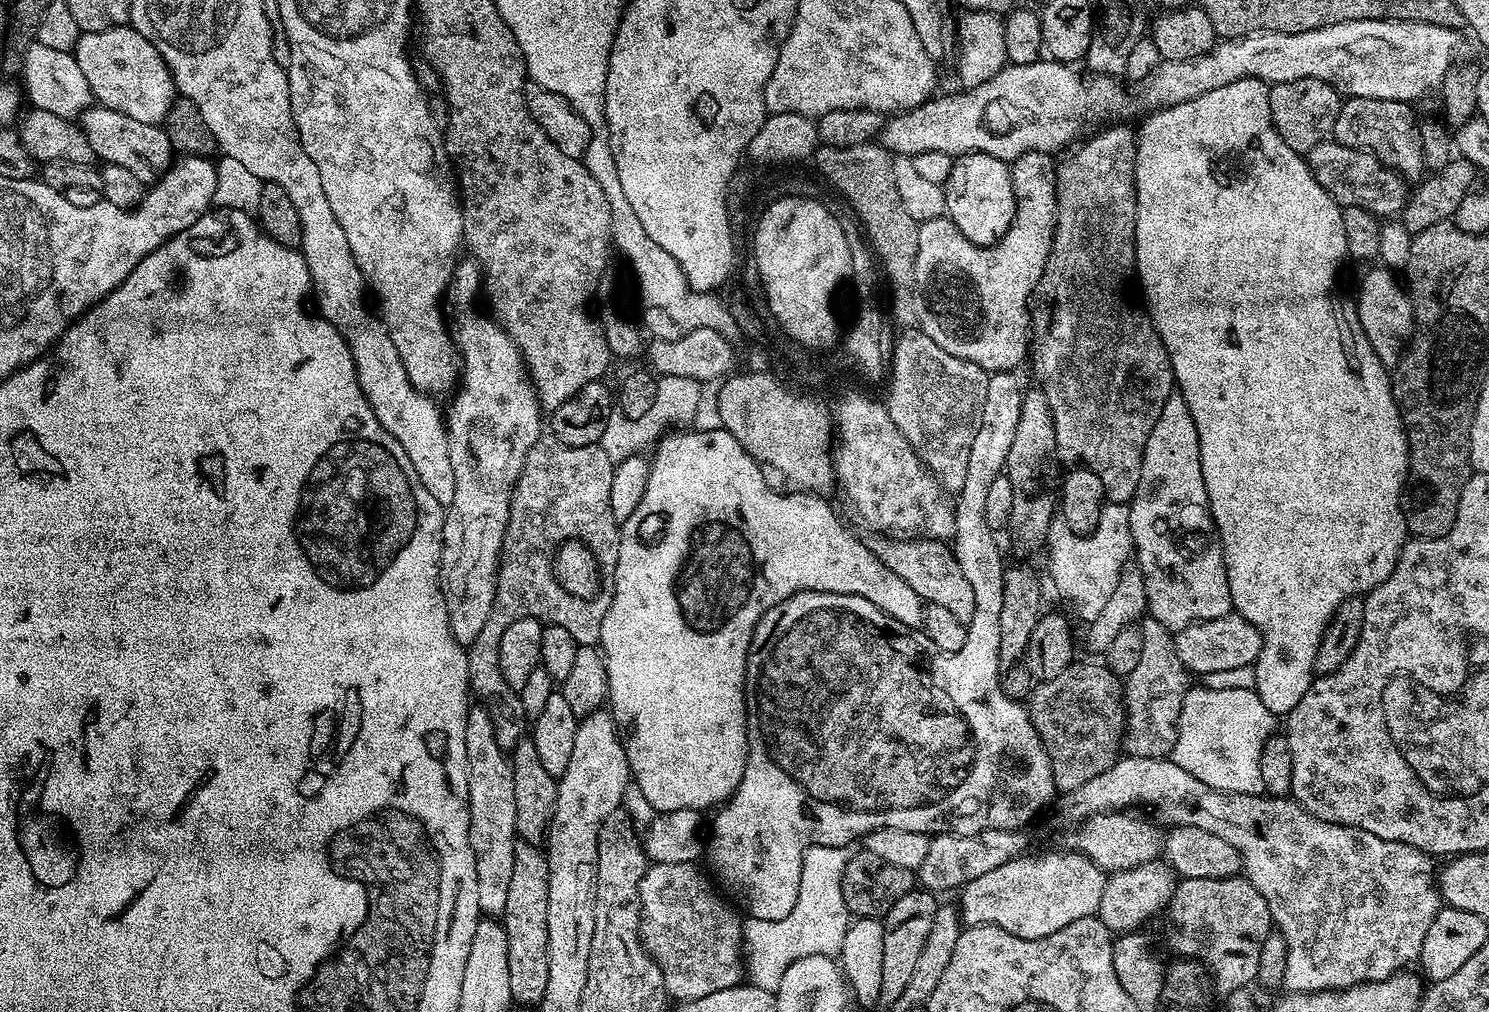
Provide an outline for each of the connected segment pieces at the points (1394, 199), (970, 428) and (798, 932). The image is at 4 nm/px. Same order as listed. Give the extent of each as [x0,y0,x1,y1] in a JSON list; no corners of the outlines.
[[1306,138,1410,218],[886,330,989,493],[743,846,853,994]]

